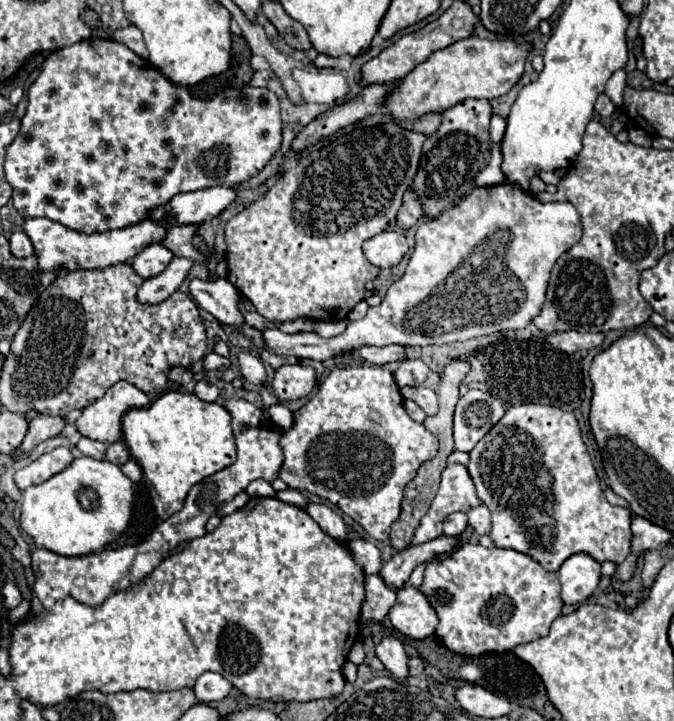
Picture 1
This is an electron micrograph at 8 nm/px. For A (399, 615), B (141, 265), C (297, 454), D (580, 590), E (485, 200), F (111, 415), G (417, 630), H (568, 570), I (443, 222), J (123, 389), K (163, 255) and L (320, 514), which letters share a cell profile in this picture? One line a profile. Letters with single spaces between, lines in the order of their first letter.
A G
B K
C
D H
E I
F J
L

